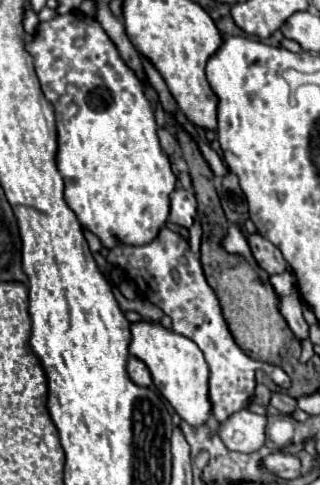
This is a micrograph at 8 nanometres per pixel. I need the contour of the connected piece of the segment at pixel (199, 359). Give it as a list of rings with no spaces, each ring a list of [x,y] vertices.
[[[140,321],[132,325],[130,353],[146,363],[146,367],[152,373],[156,389],[168,399],[168,403],[186,423],[190,423],[192,427],[200,427],[210,419],[212,415],[212,401],[208,391],[210,371],[202,351],[194,341],[162,327],[156,321]]]

